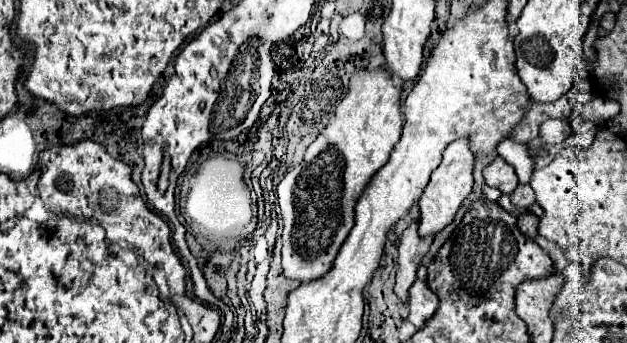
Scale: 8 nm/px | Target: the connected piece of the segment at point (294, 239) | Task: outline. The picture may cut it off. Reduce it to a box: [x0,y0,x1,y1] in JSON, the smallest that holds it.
[277,66,401,282]

